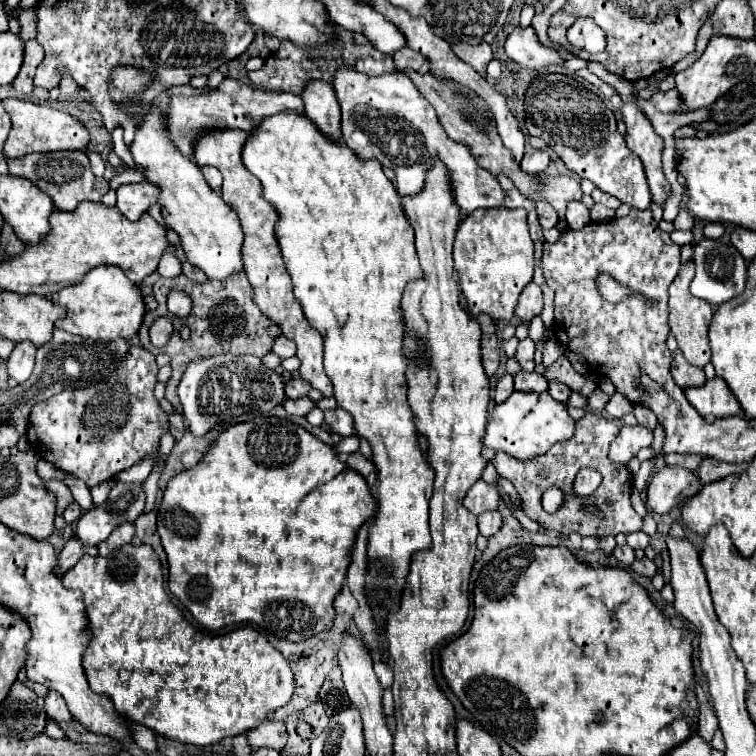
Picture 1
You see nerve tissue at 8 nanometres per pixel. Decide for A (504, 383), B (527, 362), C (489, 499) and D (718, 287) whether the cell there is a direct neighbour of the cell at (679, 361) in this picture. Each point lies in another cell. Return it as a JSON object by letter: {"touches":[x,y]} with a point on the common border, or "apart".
{"A":"apart","B":"apart","C":"apart","D":"apart"}

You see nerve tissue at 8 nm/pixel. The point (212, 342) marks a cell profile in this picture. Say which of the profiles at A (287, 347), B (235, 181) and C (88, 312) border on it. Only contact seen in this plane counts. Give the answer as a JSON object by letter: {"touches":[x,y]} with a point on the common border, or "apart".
{"A":{"touches":[273,341]},"B":{"touches":[257,304]},"C":{"touches":[142,321]}}

